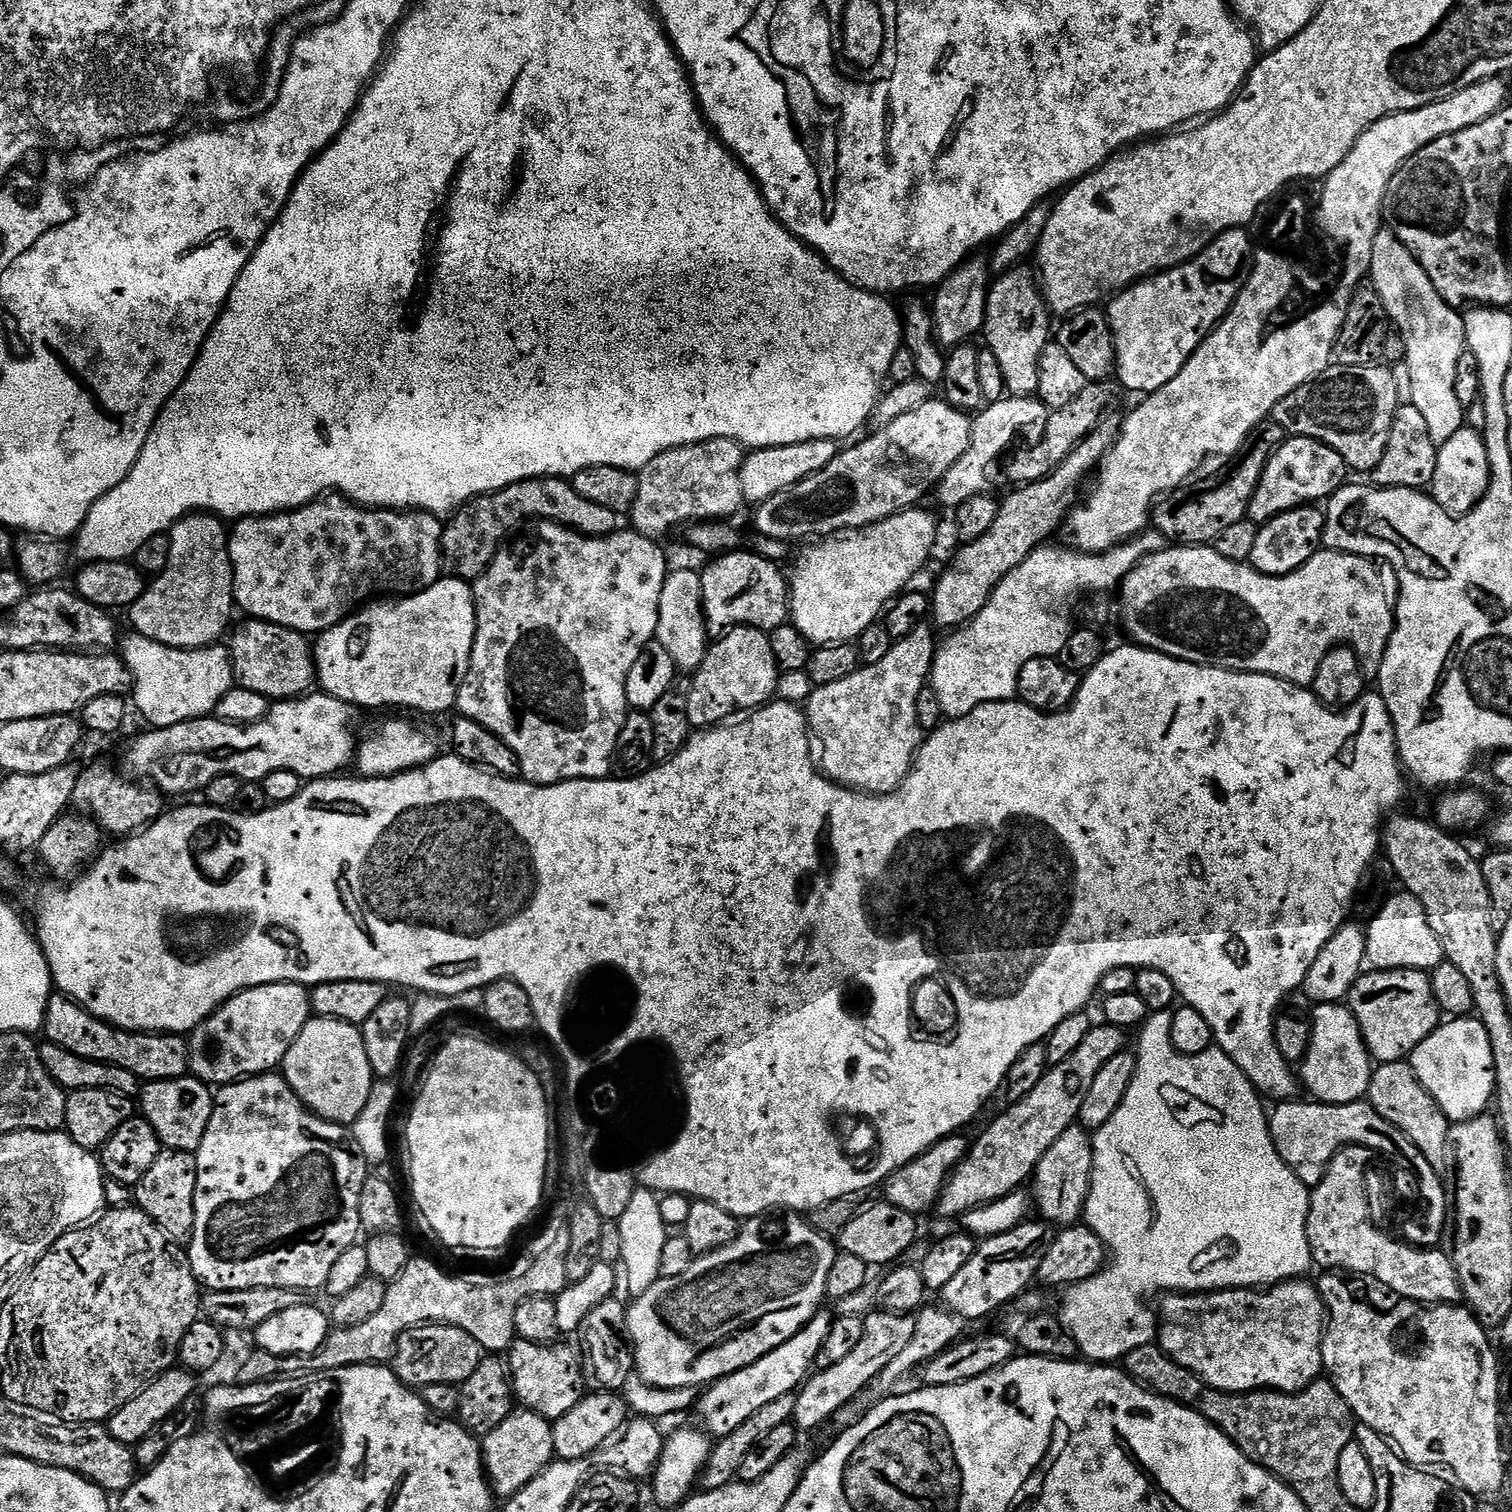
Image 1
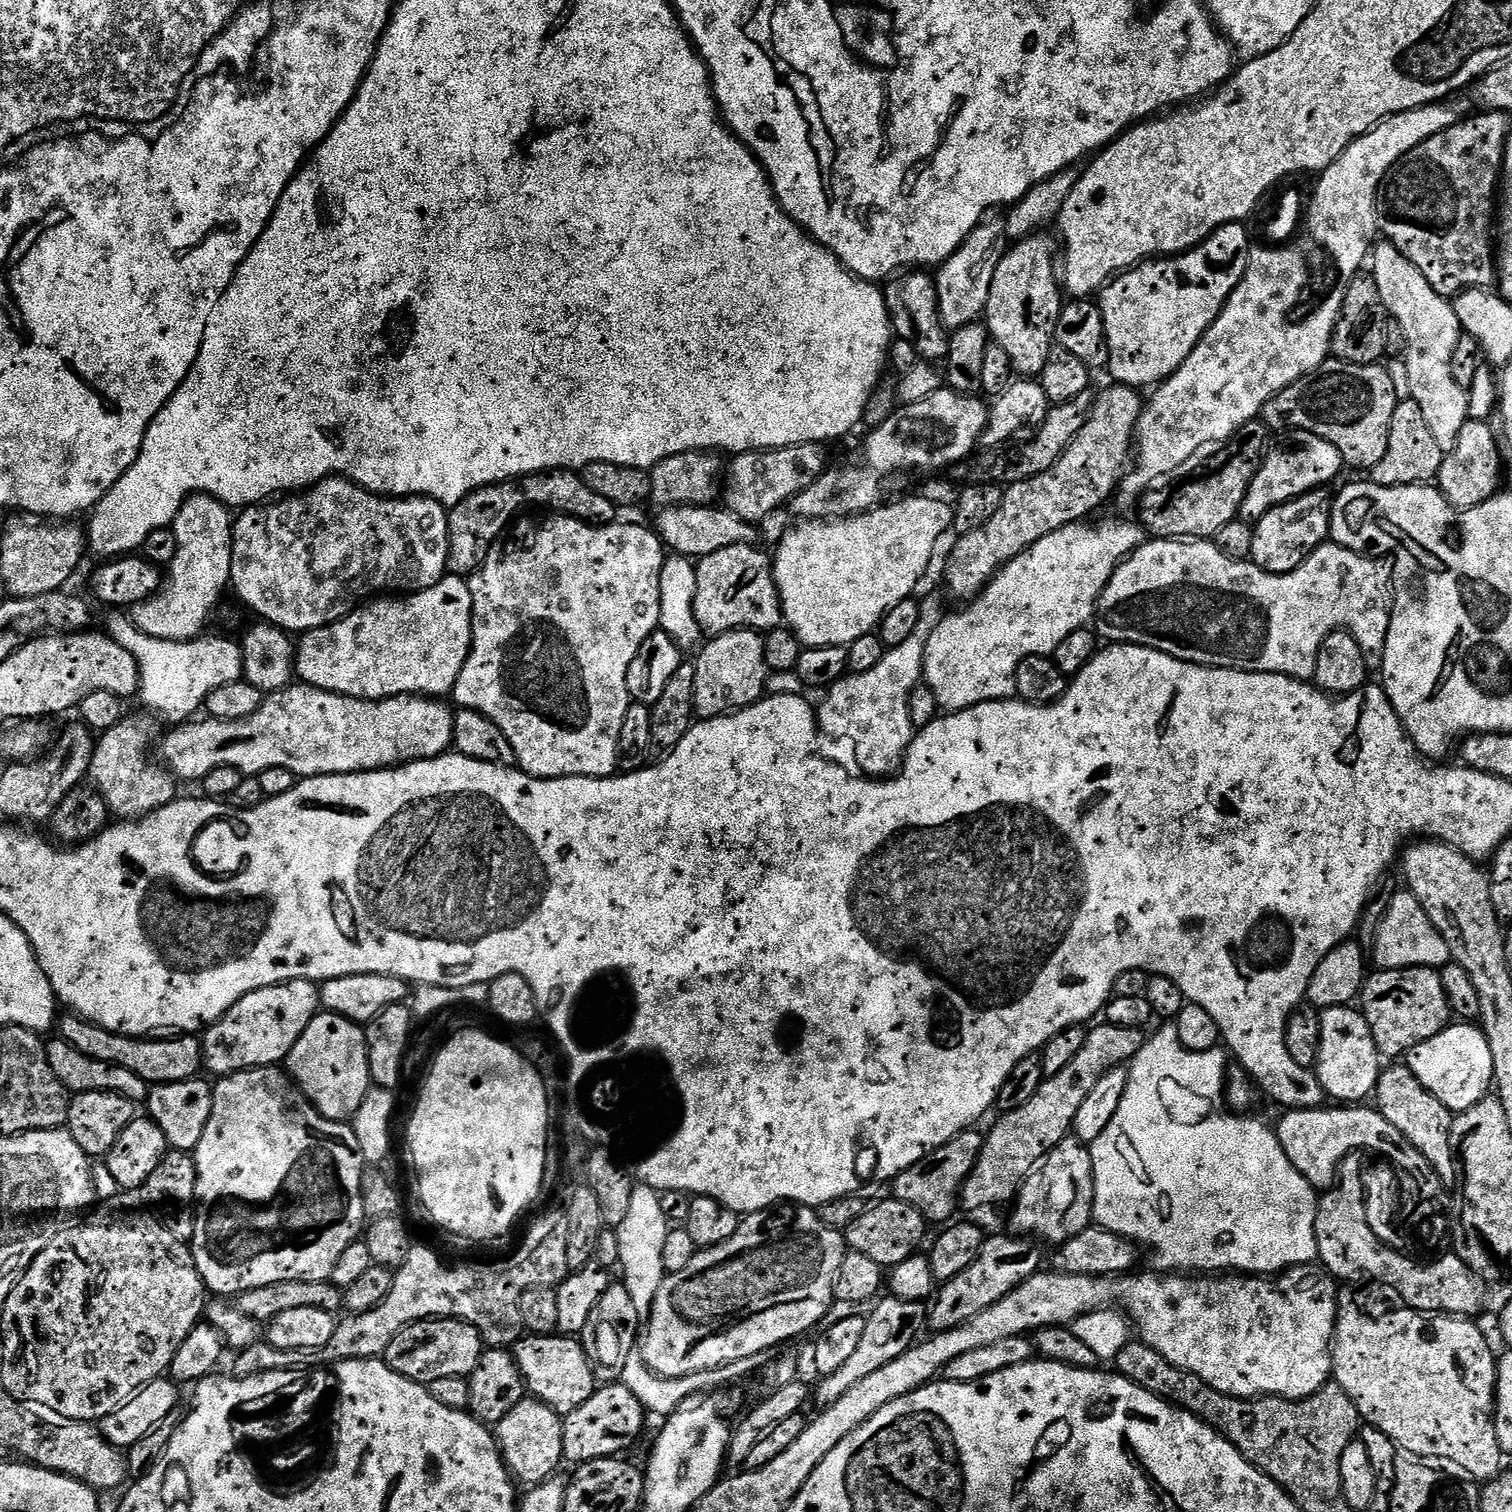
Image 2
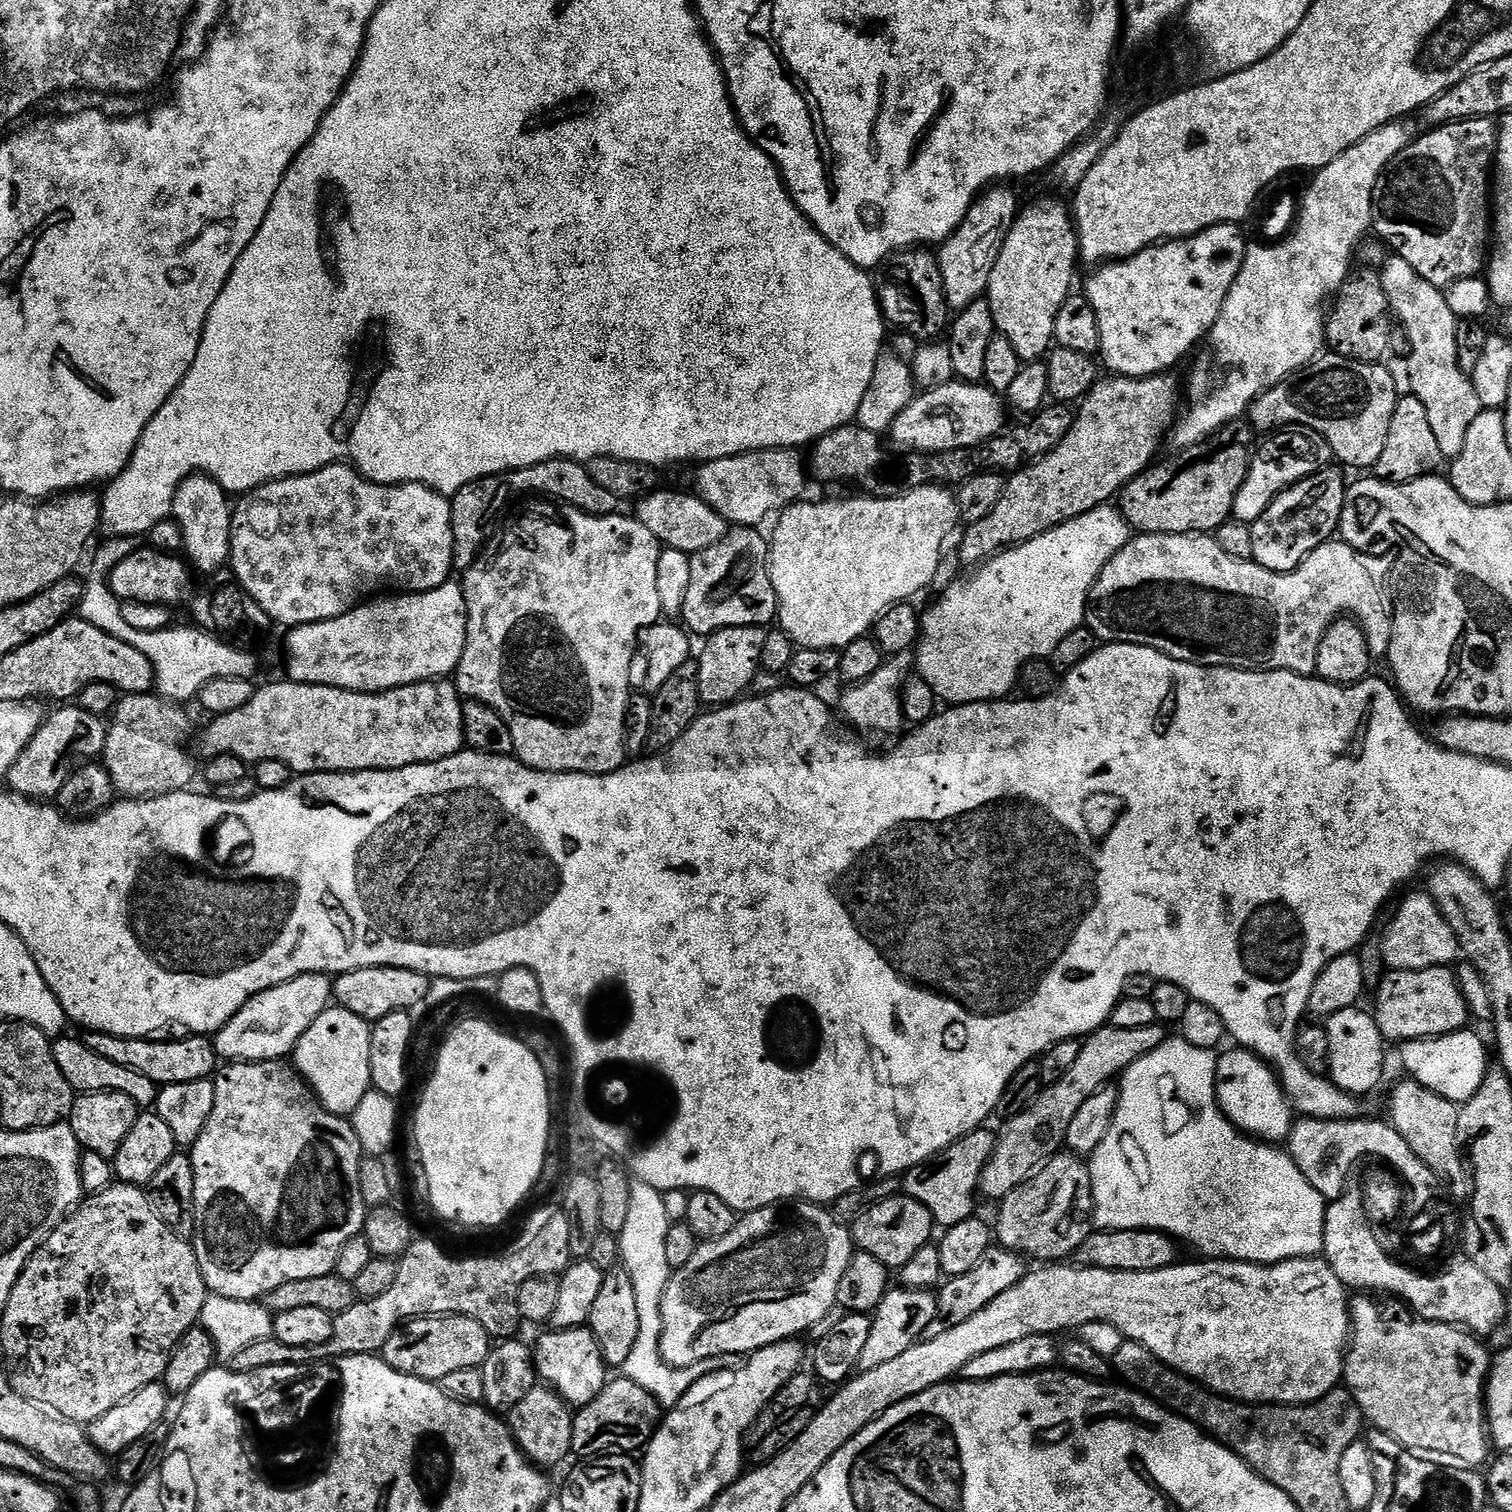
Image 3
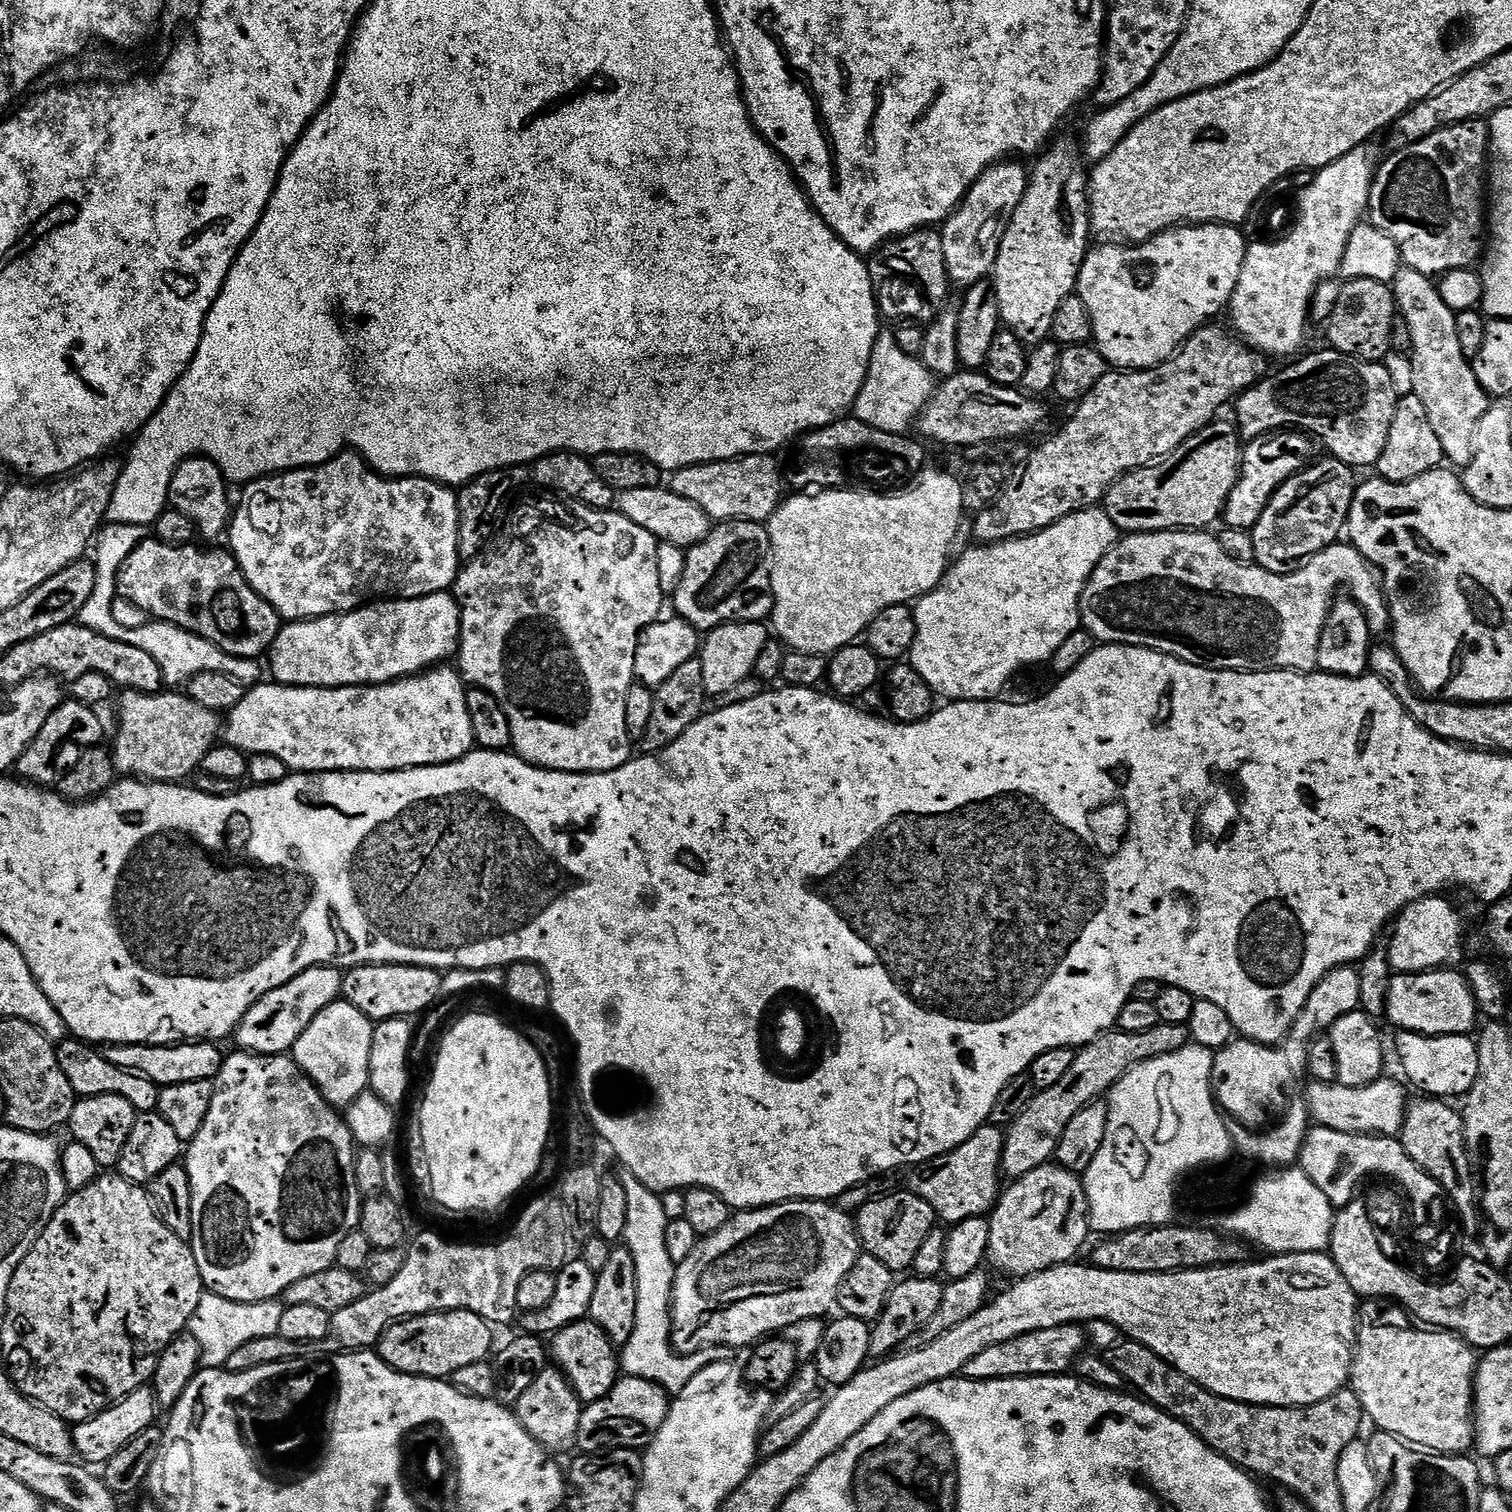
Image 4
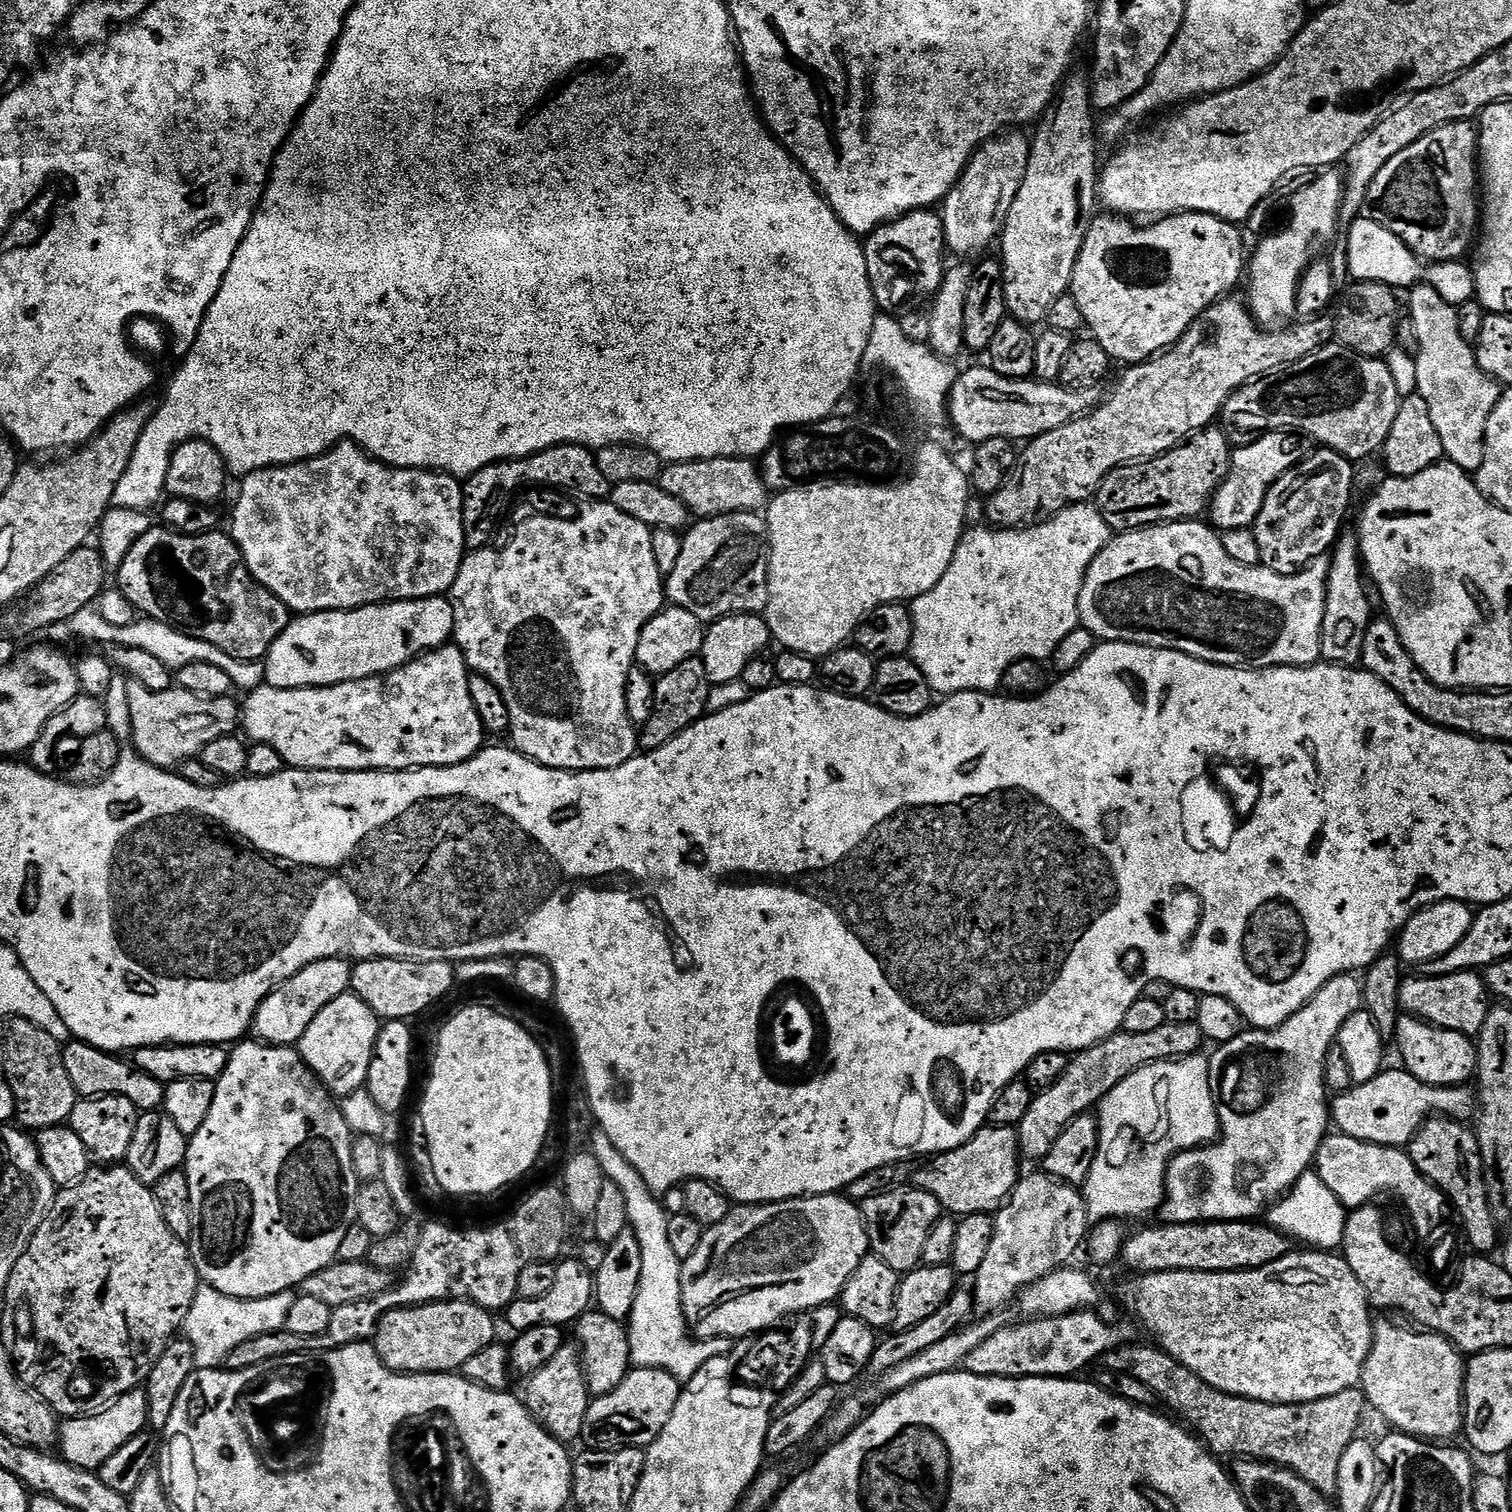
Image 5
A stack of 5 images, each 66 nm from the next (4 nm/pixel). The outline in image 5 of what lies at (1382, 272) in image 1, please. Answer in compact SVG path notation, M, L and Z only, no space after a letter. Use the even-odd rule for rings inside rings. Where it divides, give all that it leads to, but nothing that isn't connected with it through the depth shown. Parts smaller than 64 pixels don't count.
M1426 283L1417 284L1407 293L1407 296L1406 312L1412 317L1414 326L1418 330L1420 347L1420 352L1415 356L1418 366L1417 393L1422 398L1426 398L1426 406L1430 406L1430 418L1438 430L1438 438L1442 438L1445 457L1451 463L1457 464L1462 471L1475 474L1482 464L1486 422L1489 421L1490 412L1494 410L1500 398L1502 385L1479 368L1476 361L1477 349L1468 344L1458 330L1456 308L1443 301L1442 295L1438 294L1435 288Z

